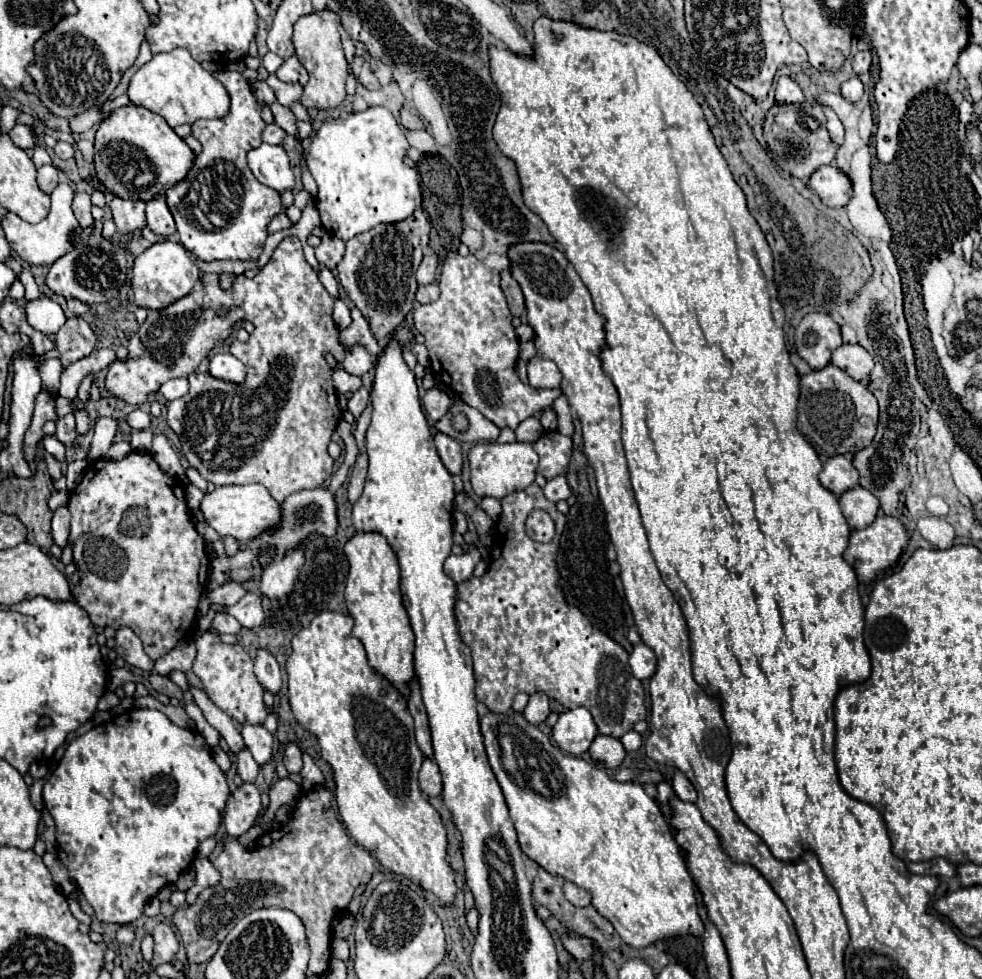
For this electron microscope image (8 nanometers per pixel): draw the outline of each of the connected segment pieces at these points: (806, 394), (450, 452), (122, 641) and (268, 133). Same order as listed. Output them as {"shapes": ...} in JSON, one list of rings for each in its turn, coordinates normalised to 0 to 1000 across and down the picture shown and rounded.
{"shapes":[[[[843,372],[837,378],[815,386],[813,439],[833,460],[833,464],[845,468],[851,464],[870,464],[882,458],[892,443],[892,433],[894,411],[890,402],[853,374]]],[[[446,441],[442,445],[442,454],[444,454],[444,460],[446,460],[452,476],[456,478],[456,482],[458,484],[468,484],[470,482],[470,460],[468,460],[468,454],[462,447],[458,447],[458,445],[450,443],[450,441]]],[[[132,641],[118,644],[118,666],[130,678],[134,678],[147,686],[155,684],[155,674],[149,670],[143,652]]],[[[273,127],[271,133],[269,133],[269,137],[267,137],[267,141],[273,147],[287,147],[287,143],[291,141],[291,135],[283,127]]]]}

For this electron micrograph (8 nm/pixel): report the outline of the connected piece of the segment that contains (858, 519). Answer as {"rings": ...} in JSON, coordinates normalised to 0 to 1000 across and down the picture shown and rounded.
{"rings":[[[870,496],[868,501],[855,507],[855,519],[866,539],[882,539],[894,525],[894,509],[878,496]]]}

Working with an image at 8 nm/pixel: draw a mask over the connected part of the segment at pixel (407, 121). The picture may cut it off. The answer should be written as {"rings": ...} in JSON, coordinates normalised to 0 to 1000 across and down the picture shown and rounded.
{"rings":[[[413,110],[407,112],[407,125],[411,131],[415,133],[422,133],[422,131],[432,131],[432,125],[424,118],[424,116],[418,116]]]}

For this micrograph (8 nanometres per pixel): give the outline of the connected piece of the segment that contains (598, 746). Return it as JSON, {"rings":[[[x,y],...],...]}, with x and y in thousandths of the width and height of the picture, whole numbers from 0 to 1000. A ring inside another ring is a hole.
{"rings":[[[609,750],[601,760],[599,770],[605,778],[615,780],[615,784],[629,784],[637,772],[637,766],[629,754]]]}

